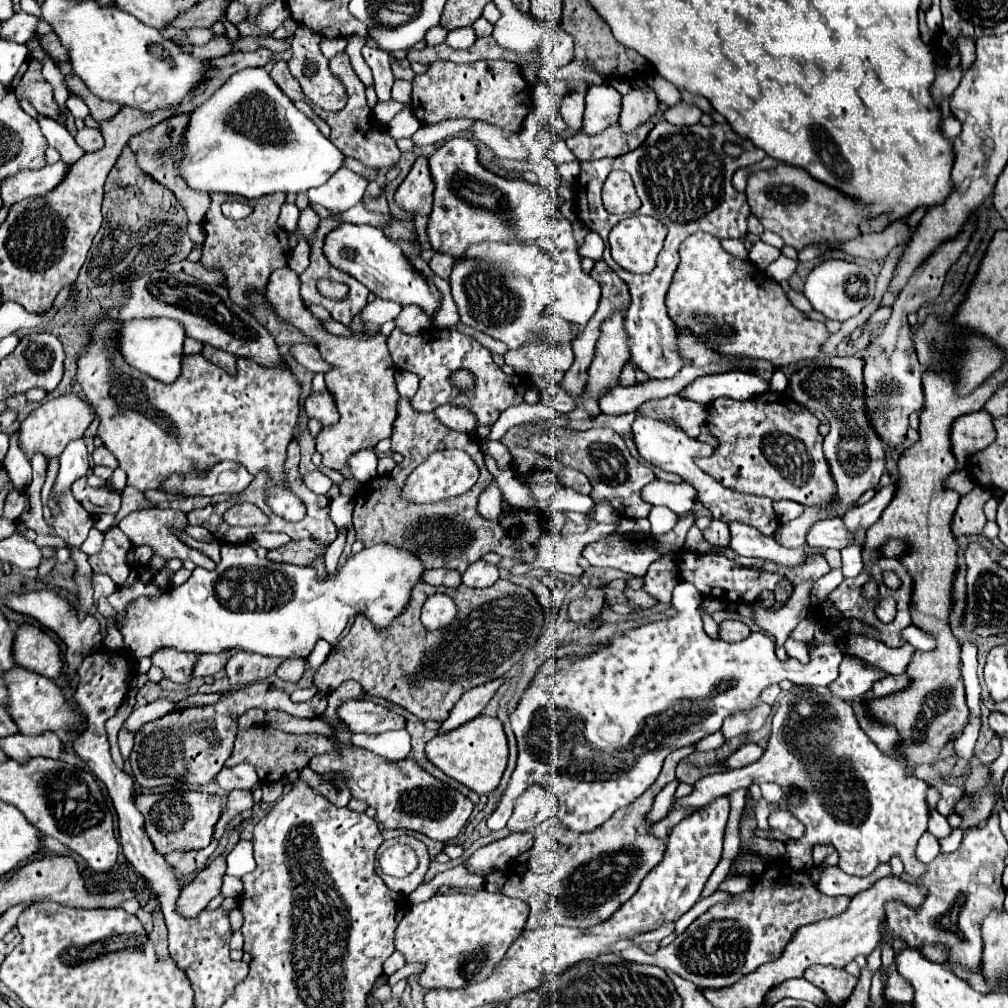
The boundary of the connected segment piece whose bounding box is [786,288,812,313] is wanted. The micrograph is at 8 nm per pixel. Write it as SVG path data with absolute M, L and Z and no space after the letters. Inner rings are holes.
M790 288L786 292L786 295L791 303L797 309L802 310L803 313L808 312L808 310L812 310L812 308L810 308L810 302L808 302L808 299L802 293L796 292L792 288Z

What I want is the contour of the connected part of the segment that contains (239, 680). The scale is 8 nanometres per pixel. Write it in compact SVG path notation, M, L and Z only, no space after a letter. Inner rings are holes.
M236 652L226 662L226 674L230 678L232 686L244 686L258 680L268 678L276 672L282 658L270 658L260 654L248 654L248 652Z

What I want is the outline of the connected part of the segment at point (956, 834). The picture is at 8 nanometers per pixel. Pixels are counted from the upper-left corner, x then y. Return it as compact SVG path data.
M956 828L956 830L952 830L946 838L942 838L942 840L938 840L940 842L940 852L942 853L951 853L960 846L960 836L962 836L962 832Z

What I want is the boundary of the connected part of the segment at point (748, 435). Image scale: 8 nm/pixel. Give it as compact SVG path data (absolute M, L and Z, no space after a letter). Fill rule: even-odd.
M760 394L746 402L738 402L732 398L718 398L708 404L706 410L706 426L708 432L718 440L718 448L710 458L704 458L700 468L710 474L714 480L724 484L730 490L766 496L772 500L794 500L802 506L826 506L830 504L834 482L830 478L830 468L822 454L822 436L818 432L820 420L796 404L786 394Z

